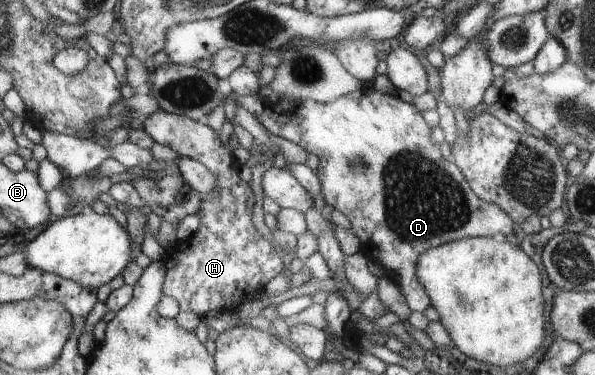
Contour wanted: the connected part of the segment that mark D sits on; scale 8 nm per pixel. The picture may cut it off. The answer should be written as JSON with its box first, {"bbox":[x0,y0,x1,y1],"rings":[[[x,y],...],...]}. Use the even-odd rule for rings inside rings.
{"bbox":[257,87,515,312],"rings":[[[364,87],[355,92],[340,96],[334,101],[328,103],[315,102],[311,99],[300,99],[300,98],[284,98],[279,99],[277,102],[264,102],[264,110],[259,114],[257,120],[259,124],[271,134],[286,138],[295,144],[299,144],[301,148],[304,148],[308,153],[316,154],[319,158],[320,163],[316,168],[317,176],[319,177],[322,193],[326,202],[331,203],[335,209],[339,212],[343,212],[349,222],[351,222],[352,232],[357,235],[360,240],[361,251],[365,252],[367,256],[372,260],[380,260],[383,262],[384,267],[388,271],[388,274],[393,276],[401,289],[405,300],[412,311],[422,312],[425,308],[431,306],[429,295],[425,292],[423,285],[418,281],[416,275],[417,259],[421,253],[424,253],[428,248],[443,244],[444,242],[454,241],[465,237],[492,237],[495,234],[504,234],[508,236],[512,232],[515,226],[513,225],[513,219],[496,204],[487,202],[486,200],[480,199],[469,186],[469,183],[463,178],[463,173],[459,170],[456,164],[453,164],[451,159],[447,160],[441,155],[439,146],[433,145],[429,141],[429,126],[421,112],[415,108],[411,103],[407,103],[401,100],[395,92],[382,93],[376,91],[374,88]],[[357,159],[363,159],[368,162],[368,169],[365,174],[354,175],[350,171],[350,164]]]}

